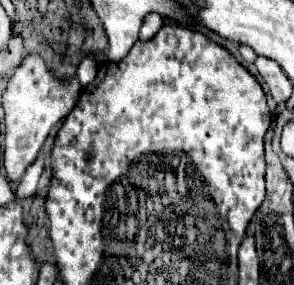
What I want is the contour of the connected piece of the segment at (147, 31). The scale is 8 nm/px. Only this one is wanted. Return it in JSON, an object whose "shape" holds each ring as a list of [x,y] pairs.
{"shape":[[[147,16],[147,18],[145,18],[145,22],[143,22],[143,26],[141,26],[139,40],[143,40],[143,42],[151,40],[151,38],[157,34],[157,30],[159,30],[161,26],[163,26],[163,18],[161,18],[161,16],[159,16],[159,20],[157,20],[157,18]]]}

